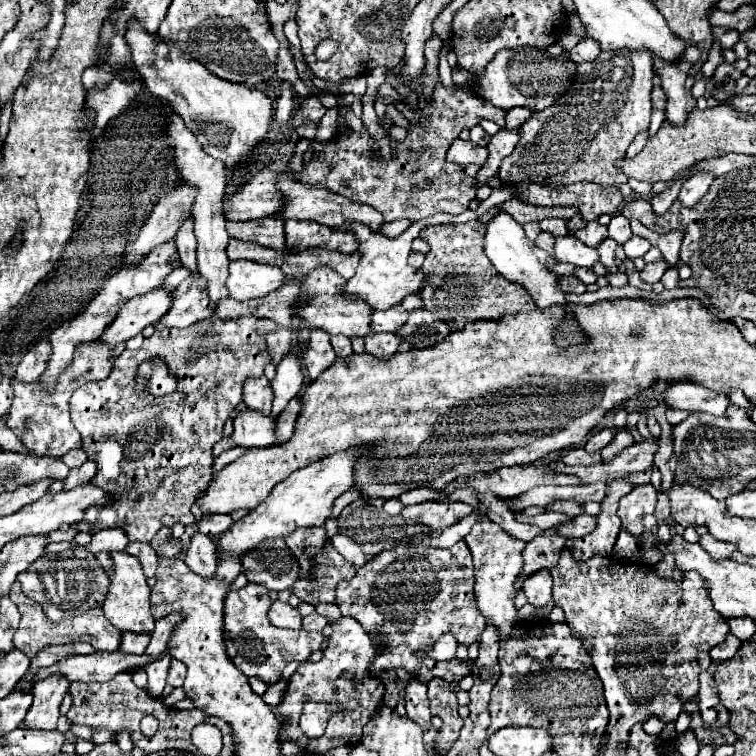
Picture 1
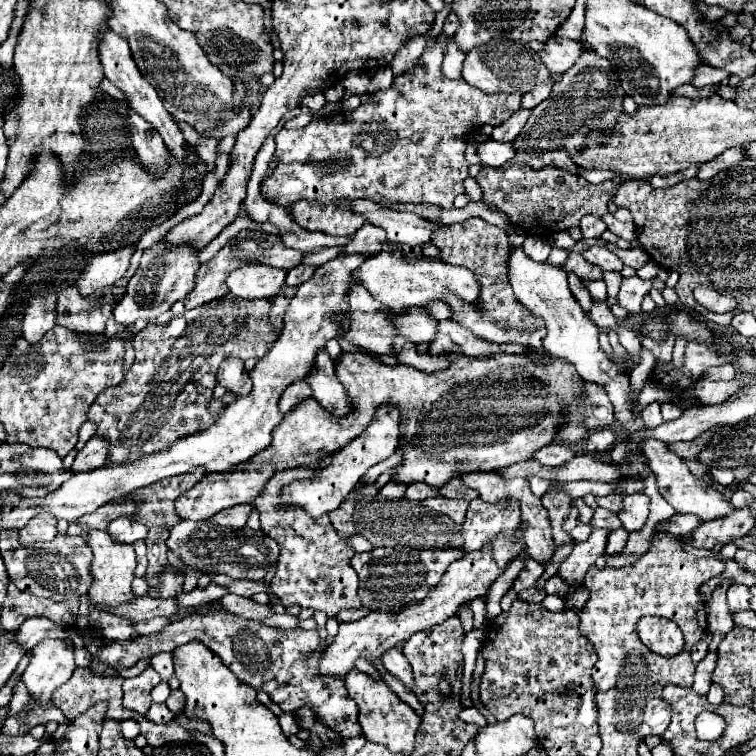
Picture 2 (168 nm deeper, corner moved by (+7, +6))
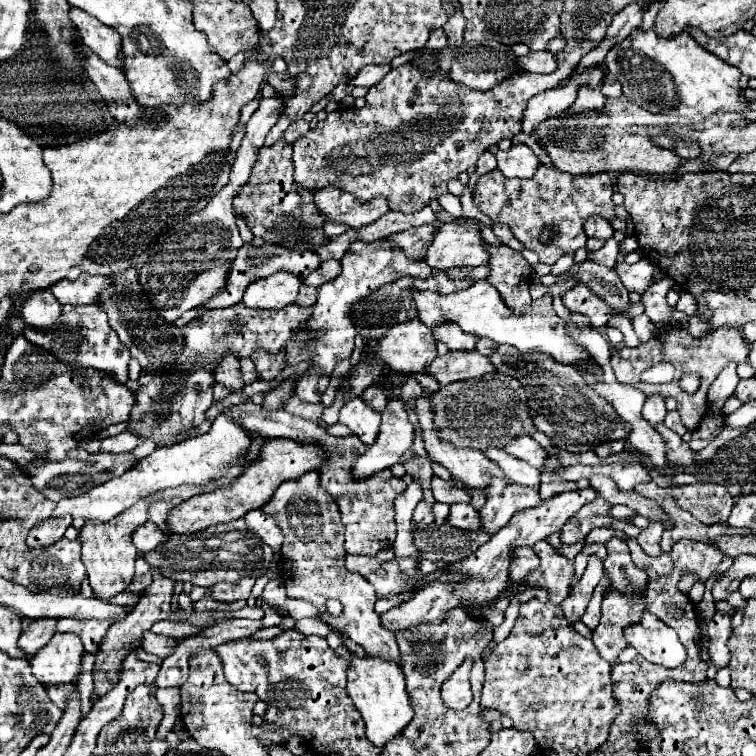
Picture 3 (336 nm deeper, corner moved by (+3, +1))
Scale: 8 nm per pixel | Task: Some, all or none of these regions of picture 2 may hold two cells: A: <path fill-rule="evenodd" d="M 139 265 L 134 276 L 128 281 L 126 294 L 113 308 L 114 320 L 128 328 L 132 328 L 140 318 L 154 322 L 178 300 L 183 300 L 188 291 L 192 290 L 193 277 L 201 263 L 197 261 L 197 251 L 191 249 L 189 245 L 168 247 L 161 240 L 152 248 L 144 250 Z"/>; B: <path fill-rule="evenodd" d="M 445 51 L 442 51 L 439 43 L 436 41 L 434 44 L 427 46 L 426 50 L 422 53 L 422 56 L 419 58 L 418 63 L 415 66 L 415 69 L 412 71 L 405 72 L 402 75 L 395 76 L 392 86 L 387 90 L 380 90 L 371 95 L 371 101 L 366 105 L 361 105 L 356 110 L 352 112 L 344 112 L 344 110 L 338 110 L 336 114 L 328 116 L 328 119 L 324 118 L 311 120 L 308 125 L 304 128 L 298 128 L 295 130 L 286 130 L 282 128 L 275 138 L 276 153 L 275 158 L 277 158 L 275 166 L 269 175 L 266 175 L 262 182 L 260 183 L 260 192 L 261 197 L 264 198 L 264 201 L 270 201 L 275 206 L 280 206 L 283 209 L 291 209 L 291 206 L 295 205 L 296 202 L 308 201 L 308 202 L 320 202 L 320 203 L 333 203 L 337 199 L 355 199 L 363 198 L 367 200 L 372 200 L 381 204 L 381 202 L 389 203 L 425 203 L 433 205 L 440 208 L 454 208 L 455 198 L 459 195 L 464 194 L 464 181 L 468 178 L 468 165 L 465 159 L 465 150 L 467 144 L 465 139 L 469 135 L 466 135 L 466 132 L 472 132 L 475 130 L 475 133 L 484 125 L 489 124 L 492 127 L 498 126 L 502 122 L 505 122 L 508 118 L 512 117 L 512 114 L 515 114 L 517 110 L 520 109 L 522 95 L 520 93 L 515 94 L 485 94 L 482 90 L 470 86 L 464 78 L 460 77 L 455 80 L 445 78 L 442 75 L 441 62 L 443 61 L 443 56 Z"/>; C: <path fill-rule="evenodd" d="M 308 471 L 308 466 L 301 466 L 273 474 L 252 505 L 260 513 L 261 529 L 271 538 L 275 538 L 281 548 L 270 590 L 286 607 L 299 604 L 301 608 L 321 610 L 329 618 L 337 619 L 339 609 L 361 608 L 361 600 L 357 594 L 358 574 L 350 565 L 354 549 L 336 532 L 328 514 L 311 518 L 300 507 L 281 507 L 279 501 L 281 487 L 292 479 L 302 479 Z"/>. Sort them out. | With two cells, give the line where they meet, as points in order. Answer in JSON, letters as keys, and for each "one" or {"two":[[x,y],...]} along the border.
{"A":"one","B":"one","C":"one"}

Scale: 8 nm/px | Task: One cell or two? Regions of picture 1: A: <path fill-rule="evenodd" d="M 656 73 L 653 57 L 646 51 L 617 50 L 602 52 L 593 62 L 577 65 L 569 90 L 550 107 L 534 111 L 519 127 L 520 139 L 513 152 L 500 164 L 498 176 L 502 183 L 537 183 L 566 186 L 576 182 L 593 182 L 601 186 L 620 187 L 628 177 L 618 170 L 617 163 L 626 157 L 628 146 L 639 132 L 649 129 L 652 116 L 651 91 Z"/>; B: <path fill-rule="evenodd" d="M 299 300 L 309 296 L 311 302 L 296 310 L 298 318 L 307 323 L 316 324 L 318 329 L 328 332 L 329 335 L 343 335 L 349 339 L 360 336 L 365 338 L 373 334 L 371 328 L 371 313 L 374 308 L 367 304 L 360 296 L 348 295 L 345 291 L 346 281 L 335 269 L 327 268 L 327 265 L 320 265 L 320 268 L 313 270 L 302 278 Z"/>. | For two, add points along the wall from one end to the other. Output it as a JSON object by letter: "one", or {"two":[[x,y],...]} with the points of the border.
{"A":"one","B":"one"}

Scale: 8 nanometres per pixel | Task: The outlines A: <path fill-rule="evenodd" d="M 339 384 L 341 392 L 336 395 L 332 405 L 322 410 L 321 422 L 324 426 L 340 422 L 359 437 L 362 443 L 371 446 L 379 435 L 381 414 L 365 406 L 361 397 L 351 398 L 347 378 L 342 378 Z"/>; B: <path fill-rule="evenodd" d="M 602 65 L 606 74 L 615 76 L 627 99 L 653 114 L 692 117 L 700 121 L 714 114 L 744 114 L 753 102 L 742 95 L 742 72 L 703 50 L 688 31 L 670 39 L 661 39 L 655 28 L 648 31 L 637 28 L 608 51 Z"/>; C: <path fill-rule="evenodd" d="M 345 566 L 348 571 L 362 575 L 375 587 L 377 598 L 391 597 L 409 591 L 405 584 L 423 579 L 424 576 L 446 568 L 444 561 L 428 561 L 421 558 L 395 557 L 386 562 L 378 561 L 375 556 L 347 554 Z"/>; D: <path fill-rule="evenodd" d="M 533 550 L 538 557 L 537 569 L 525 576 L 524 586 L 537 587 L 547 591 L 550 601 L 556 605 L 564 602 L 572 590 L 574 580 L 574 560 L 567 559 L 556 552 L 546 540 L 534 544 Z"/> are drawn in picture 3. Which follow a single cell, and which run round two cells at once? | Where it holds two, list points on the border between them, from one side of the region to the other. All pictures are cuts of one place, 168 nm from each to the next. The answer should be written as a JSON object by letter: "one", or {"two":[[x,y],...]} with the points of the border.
{"A":{"two":[[341,391],[344,403],[339,410],[339,421]]},"B":"one","C":"one","D":"one"}

